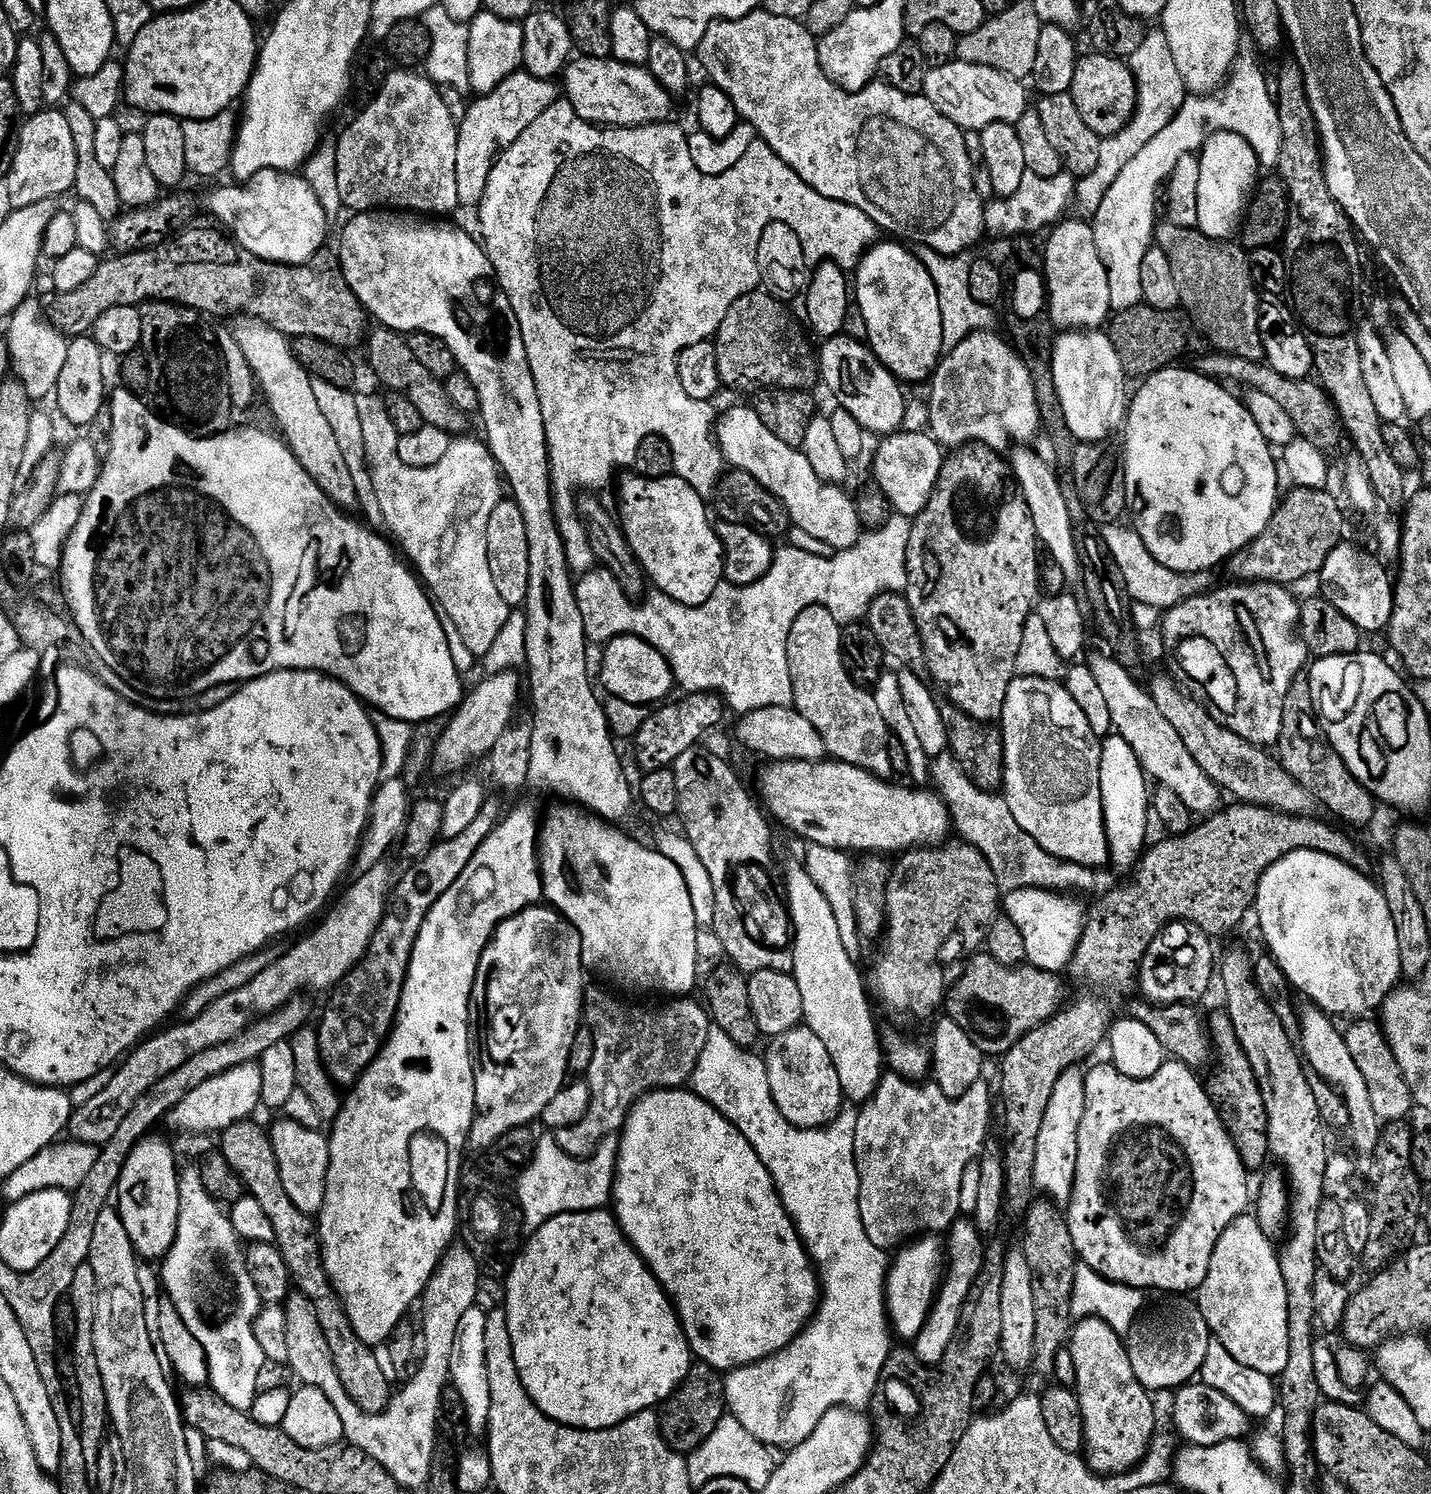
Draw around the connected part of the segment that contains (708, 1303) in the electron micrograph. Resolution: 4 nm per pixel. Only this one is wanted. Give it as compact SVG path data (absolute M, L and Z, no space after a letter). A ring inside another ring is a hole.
M683 1087L643 1093L624 1119L619 1140L620 1157L614 1167L614 1215L667 1292L693 1357L727 1374L733 1368L745 1368L781 1352L815 1316L822 1292L812 1257L800 1241L754 1146L719 1110Z

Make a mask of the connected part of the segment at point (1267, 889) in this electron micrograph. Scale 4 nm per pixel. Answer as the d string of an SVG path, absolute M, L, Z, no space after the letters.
M1305 852L1302 858L1279 860L1270 865L1254 893L1254 916L1256 912L1260 932L1268 943L1267 951L1284 971L1285 981L1305 992L1311 1003L1333 1018L1360 1018L1367 1013L1364 1012L1367 1008L1379 1009L1388 993L1397 987L1396 979L1402 976L1398 930L1394 930L1390 906L1386 906L1383 891L1368 879L1365 873L1354 870L1338 858Z

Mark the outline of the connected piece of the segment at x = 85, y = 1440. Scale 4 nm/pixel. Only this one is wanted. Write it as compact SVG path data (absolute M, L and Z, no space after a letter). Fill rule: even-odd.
M85 1262L74 1272L74 1282L70 1289L72 1296L72 1312L76 1315L76 1341L72 1344L72 1364L76 1367L76 1392L80 1395L80 1430L79 1440L82 1442L82 1458L86 1462L86 1470L95 1473L101 1449L105 1447L104 1431L109 1431L110 1417L108 1399L102 1382L102 1374L98 1370L96 1347L92 1341L92 1327L96 1317L96 1295L98 1294L98 1278L94 1274L94 1266Z

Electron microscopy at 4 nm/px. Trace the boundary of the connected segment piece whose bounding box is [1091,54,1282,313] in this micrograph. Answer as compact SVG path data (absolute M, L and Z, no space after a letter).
M1241 55L1234 65L1234 71L1229 75L1226 83L1215 94L1192 94L1187 97L1184 105L1178 110L1176 117L1167 127L1164 127L1145 147L1135 159L1127 163L1126 168L1114 181L1114 186L1106 193L1102 204L1096 211L1091 221L1094 242L1098 246L1098 254L1106 266L1106 274L1110 282L1110 306L1112 312L1125 312L1131 308L1137 308L1145 303L1142 290L1142 258L1154 246L1154 237L1158 219L1156 220L1156 191L1161 191L1162 185L1169 179L1179 158L1183 155L1199 153L1209 135L1214 132L1233 132L1246 142L1254 150L1254 154L1260 159L1260 167L1264 170L1272 170L1280 163L1280 151L1282 150L1282 122L1280 112L1276 108L1276 97L1270 87L1270 80L1264 77L1260 64L1252 56Z

